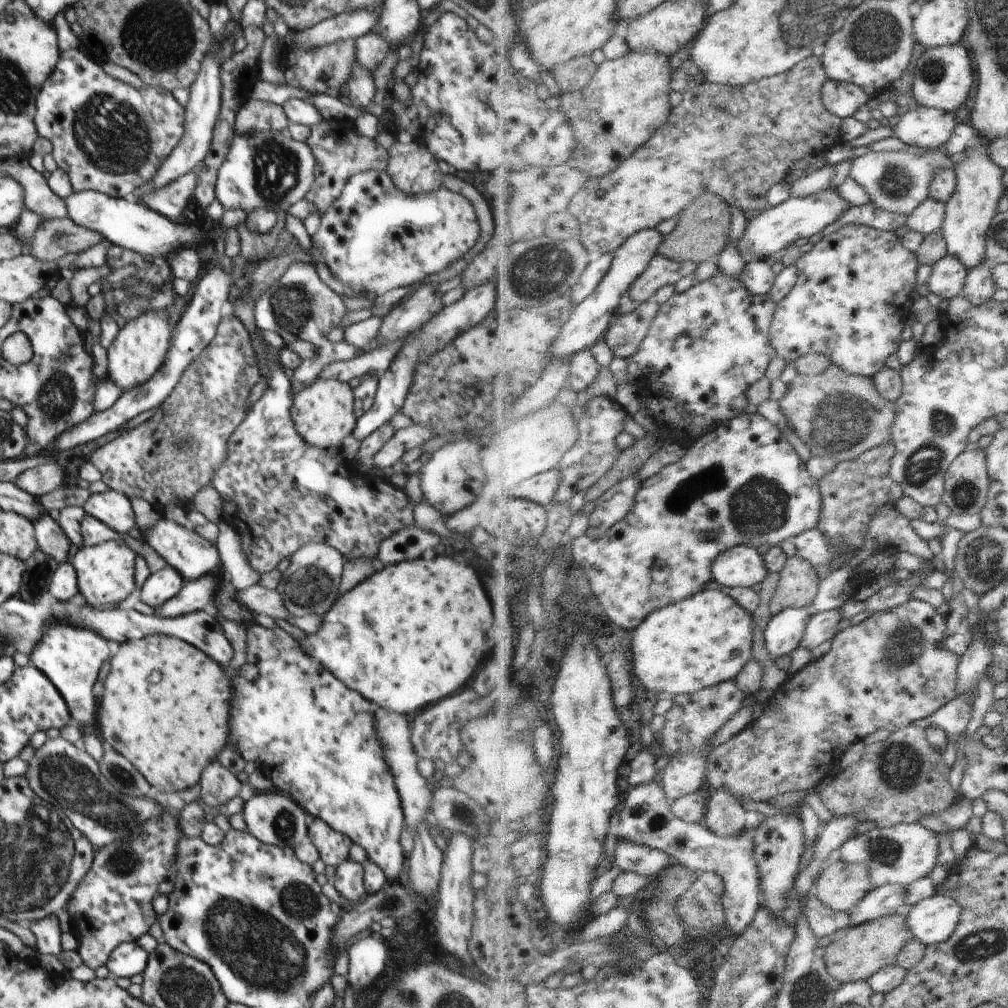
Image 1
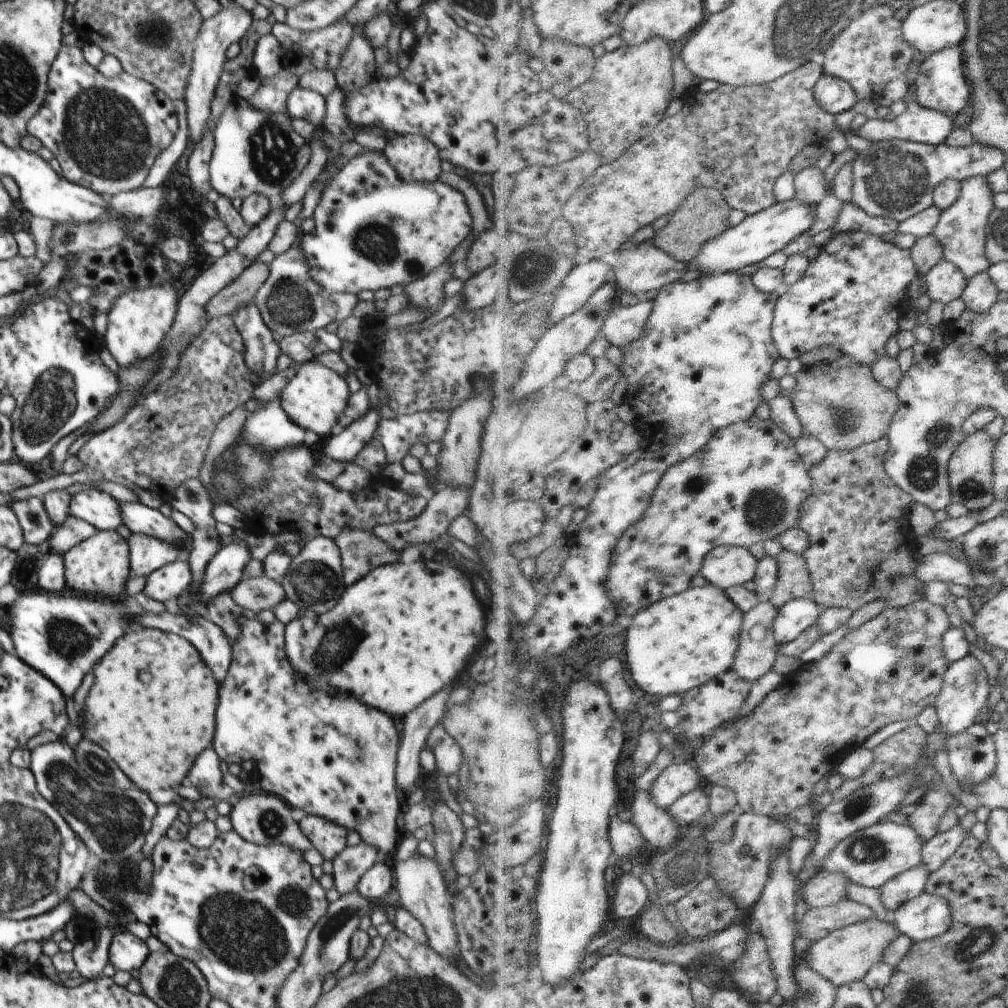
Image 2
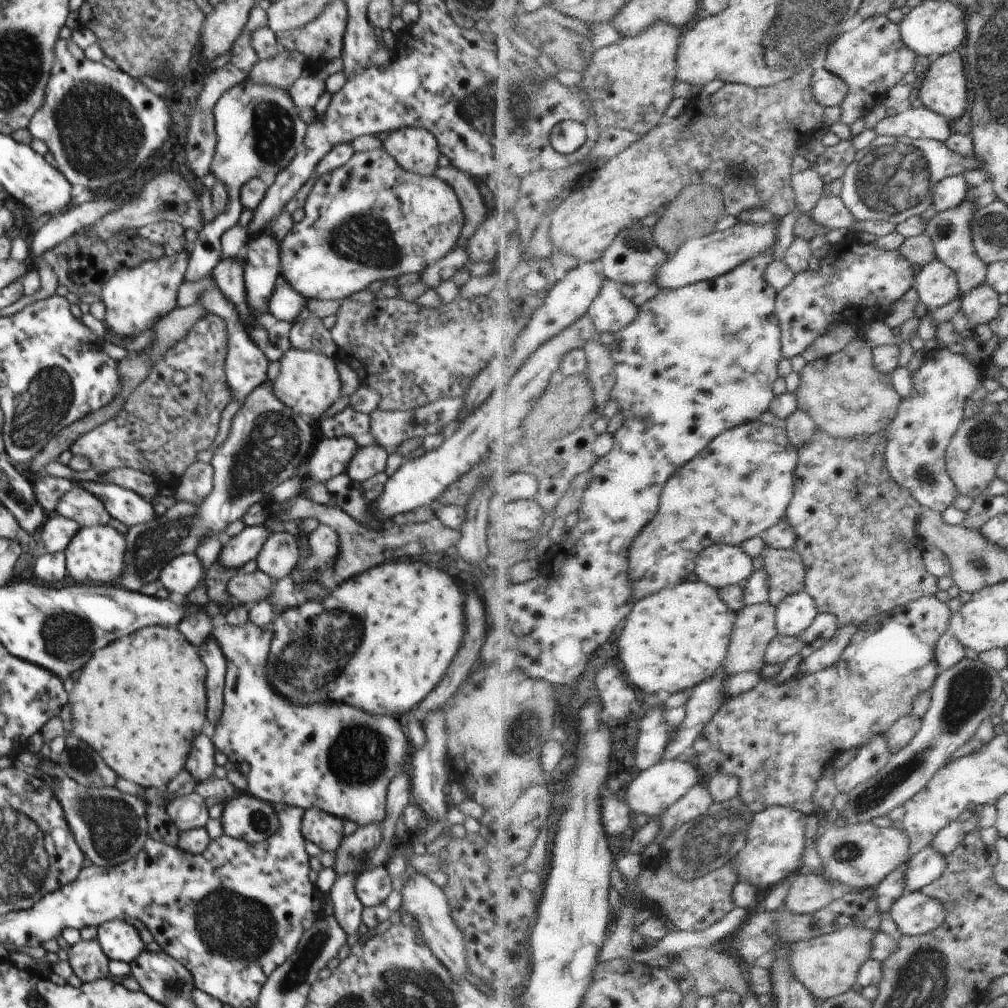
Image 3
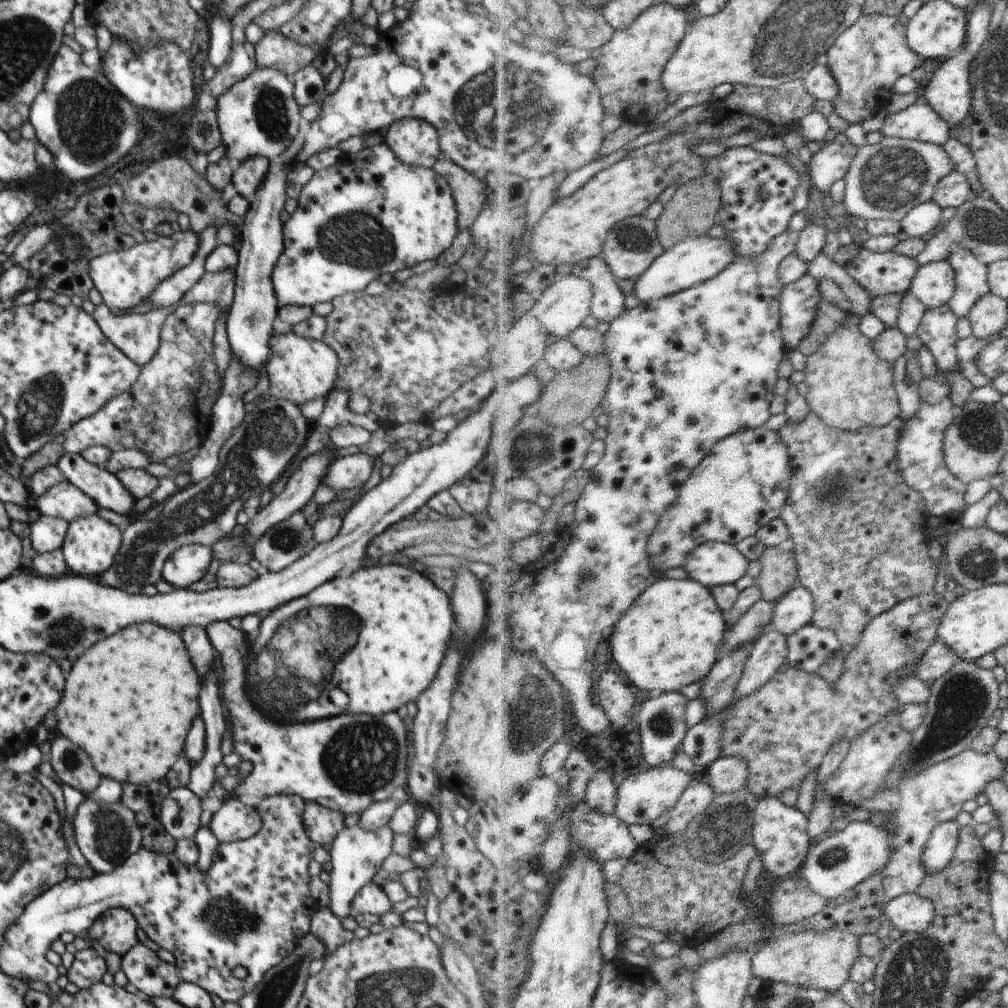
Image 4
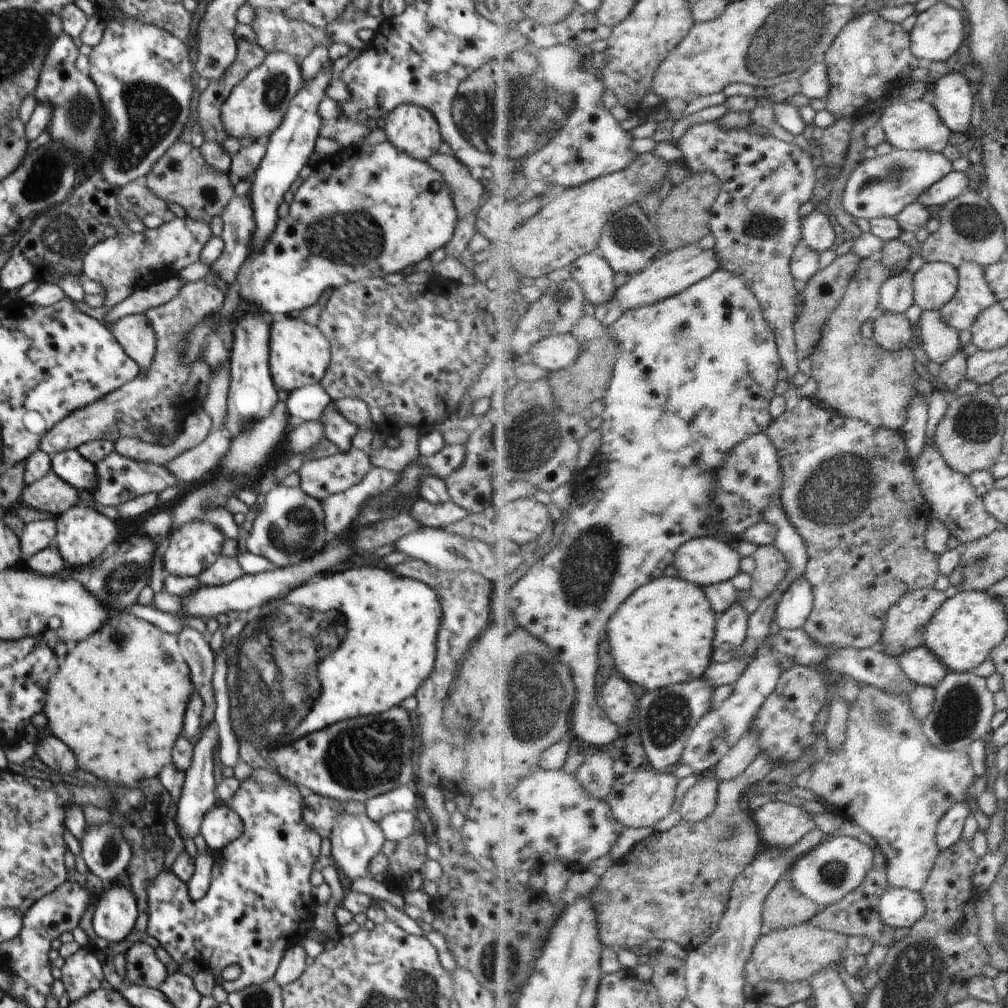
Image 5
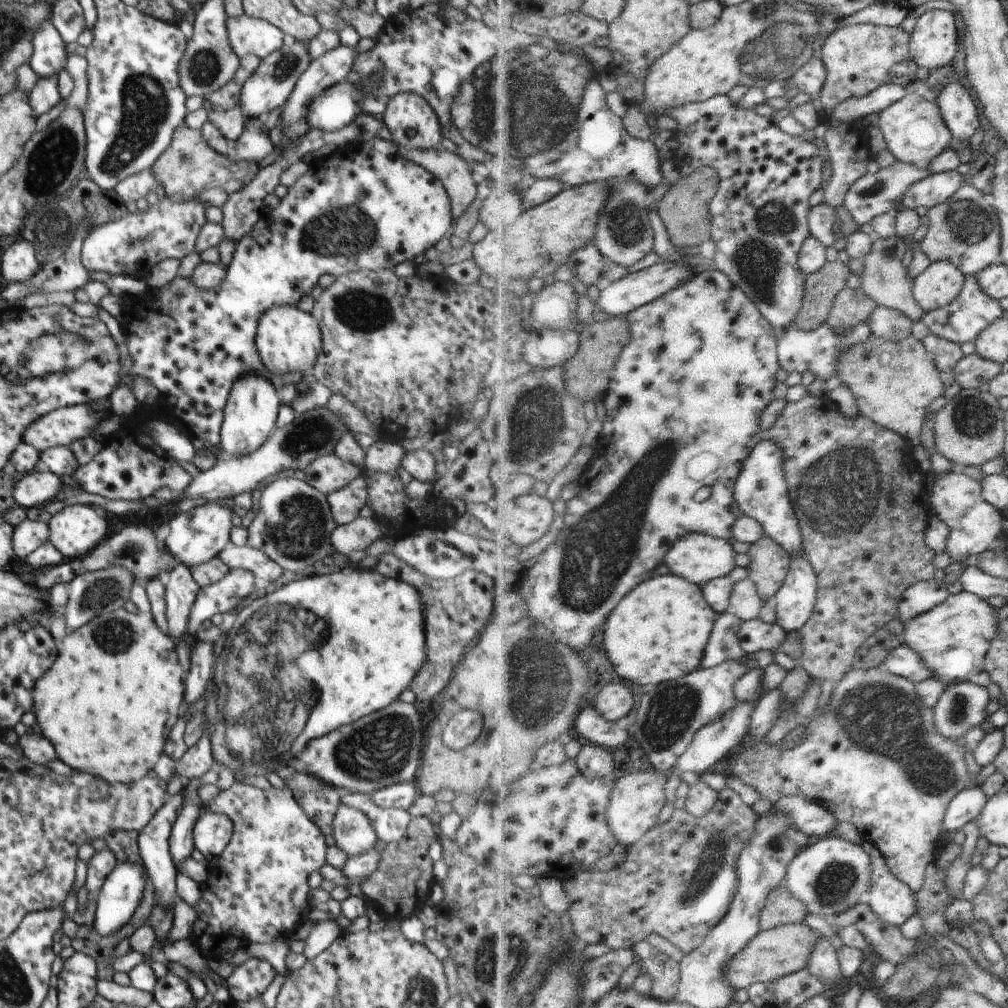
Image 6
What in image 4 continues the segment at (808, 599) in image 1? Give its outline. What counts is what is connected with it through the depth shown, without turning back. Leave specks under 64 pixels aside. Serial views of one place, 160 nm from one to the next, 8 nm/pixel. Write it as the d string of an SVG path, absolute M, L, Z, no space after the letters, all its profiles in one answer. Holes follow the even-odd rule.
M769 547L760 560L763 568L756 583L762 587L764 600L778 603L800 584L799 558L795 550Z

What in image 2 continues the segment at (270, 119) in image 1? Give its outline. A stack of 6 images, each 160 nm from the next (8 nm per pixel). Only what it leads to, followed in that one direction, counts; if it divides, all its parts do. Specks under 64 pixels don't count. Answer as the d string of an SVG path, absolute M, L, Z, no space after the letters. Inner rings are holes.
M283 69L276 77L264 79L260 88L248 99L249 105L260 112L288 114L288 95L298 87L299 78Z

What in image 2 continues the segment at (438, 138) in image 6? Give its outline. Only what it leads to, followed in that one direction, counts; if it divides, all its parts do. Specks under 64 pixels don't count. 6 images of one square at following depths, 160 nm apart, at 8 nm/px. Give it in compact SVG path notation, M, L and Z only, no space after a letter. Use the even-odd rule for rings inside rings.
M398 135L387 141L382 153L404 182L439 180L442 156L432 142L419 135Z

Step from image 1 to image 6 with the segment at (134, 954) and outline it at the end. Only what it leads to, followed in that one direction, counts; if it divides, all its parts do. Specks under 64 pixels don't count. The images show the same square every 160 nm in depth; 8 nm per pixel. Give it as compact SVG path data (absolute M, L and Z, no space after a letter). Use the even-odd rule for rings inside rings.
M120 862L112 868L112 872L106 876L96 900L94 928L100 936L110 936L112 932L120 930L134 916L134 912L142 901L146 880L148 880L146 868L136 862Z

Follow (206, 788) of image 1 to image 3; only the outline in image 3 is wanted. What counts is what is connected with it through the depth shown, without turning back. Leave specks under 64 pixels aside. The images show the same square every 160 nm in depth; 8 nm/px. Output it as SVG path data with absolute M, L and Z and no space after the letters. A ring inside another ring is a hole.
M200 733L193 742L184 770L188 771L197 783L212 780L216 768L214 755L217 751L212 739Z

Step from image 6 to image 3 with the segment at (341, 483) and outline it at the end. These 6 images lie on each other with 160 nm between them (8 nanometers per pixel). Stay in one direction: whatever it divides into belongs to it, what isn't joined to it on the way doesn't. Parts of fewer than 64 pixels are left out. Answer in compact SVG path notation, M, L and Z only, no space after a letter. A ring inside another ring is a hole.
M362 442L349 462L346 474L357 483L362 483L372 478L374 474L384 471L388 455L386 449L380 445L369 445Z

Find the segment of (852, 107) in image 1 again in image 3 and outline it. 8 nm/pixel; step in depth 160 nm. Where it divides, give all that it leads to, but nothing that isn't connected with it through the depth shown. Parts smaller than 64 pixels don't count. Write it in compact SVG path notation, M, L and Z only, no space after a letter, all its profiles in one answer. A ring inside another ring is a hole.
M826 66L818 69L812 79L816 98L826 108L842 106L851 94L849 82Z

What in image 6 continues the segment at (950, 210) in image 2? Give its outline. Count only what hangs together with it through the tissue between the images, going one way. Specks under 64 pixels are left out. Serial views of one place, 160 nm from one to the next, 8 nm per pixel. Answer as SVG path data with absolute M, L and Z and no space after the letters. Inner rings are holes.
M968 275L958 298L948 306L927 312L923 322L928 326L931 333L961 346L966 342L975 342L976 338L988 326L992 326L996 320L1002 318L1004 313L1005 311L1000 307L1000 302L983 292L983 288L980 288L980 284L974 275Z

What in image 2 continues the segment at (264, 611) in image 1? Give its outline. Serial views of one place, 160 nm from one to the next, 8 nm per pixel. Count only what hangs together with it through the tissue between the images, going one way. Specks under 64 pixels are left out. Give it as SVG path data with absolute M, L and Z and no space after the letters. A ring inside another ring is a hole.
M262 575L240 581L230 590L232 600L243 609L252 610L256 614L260 611L272 611L285 599L284 589L271 578Z

